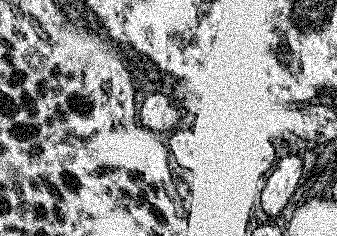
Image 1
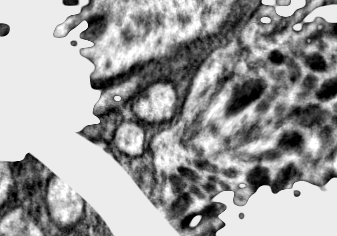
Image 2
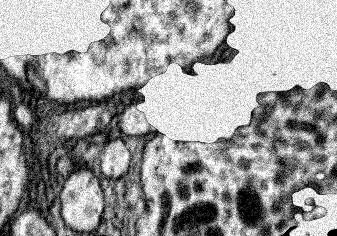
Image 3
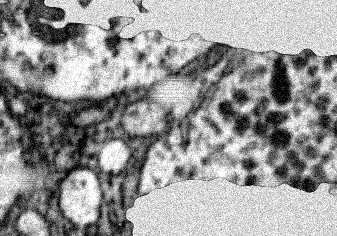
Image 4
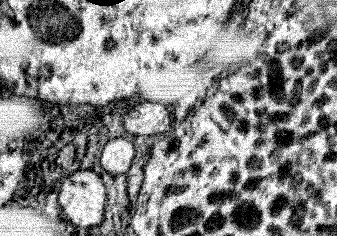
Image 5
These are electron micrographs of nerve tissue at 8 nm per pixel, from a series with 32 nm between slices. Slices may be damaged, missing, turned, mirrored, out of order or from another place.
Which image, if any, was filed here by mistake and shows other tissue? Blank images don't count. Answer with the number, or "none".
none

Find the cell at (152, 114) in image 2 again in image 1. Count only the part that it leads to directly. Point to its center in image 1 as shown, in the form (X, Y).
(157, 113)

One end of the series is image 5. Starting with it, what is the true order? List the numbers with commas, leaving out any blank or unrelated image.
5, 4, 3, 2, 1

